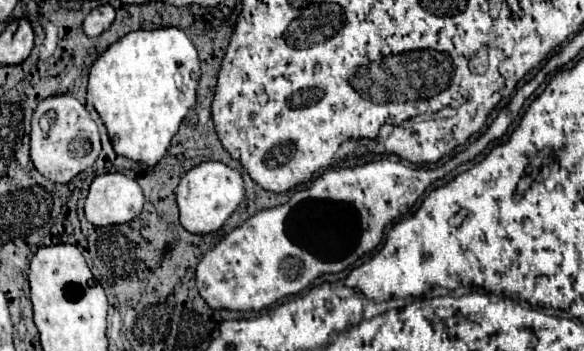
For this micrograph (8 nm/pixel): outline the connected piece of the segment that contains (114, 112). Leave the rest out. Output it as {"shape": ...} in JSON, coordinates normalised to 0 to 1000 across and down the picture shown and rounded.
{"shape":[[[308,80],[233,85],[192,125],[154,194],[147,285],[178,348],[199,439],[264,473],[336,291],[342,171]]]}

